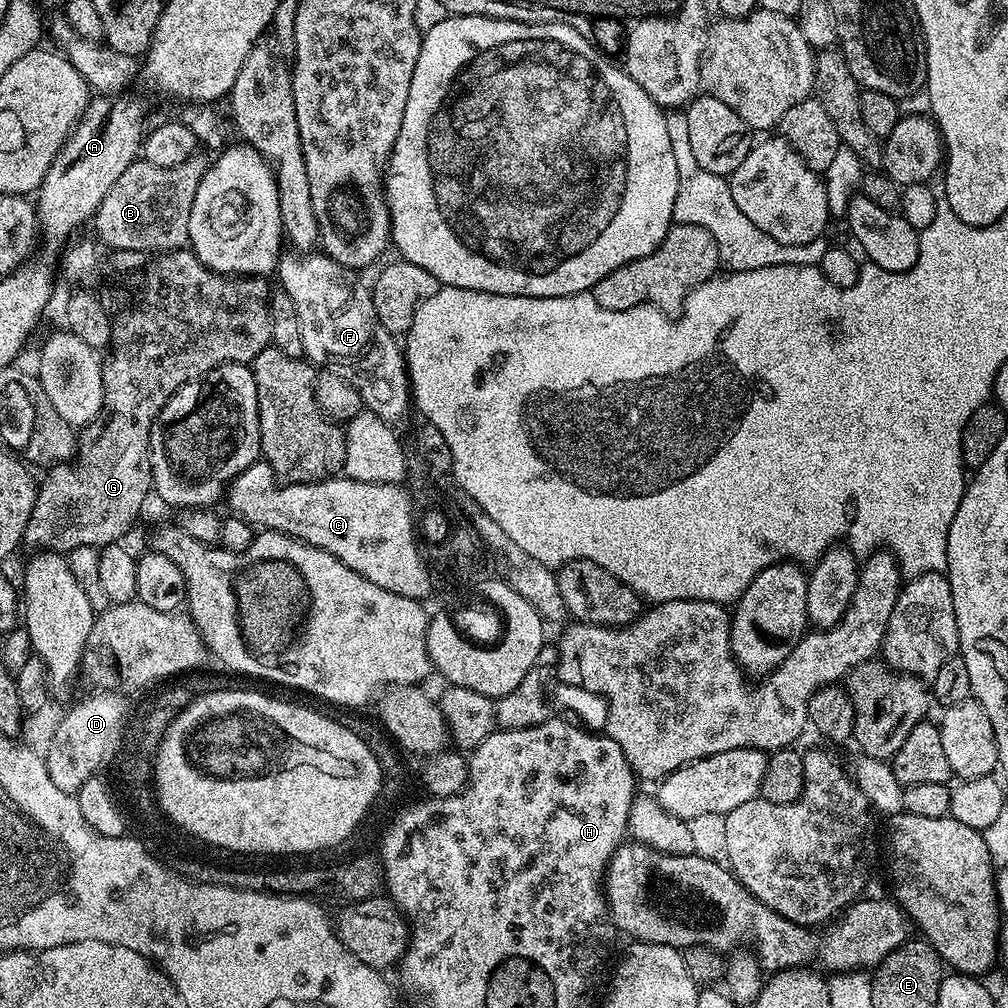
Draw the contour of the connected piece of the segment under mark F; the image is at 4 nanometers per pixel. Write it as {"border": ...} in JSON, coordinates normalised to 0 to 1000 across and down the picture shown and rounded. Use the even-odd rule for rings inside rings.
{"border":[[[293,248],[285,249],[278,255],[278,259],[275,262],[274,276],[277,276],[279,287],[288,293],[288,296],[292,299],[292,306],[296,313],[296,323],[300,323],[300,347],[302,353],[314,366],[324,367],[326,370],[333,372],[335,375],[342,377],[347,383],[354,388],[358,395],[360,404],[364,408],[375,411],[375,415],[379,415],[379,419],[386,423],[394,423],[405,413],[405,405],[407,409],[407,382],[405,379],[405,362],[403,360],[402,350],[393,342],[394,334],[387,329],[374,315],[373,308],[371,306],[370,294],[366,283],[362,282],[354,275],[356,274],[350,267],[342,265],[340,262],[335,261],[332,255],[317,250],[309,251],[297,251]]]}

